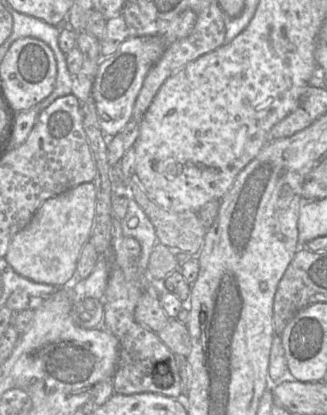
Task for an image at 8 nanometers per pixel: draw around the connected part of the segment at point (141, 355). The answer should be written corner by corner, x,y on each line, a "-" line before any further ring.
111,267
103,296
104,321
120,343
119,358
113,376
114,393
133,395
155,393
176,399
182,394
182,383
174,353
158,337
134,318
142,289
126,278
120,267

